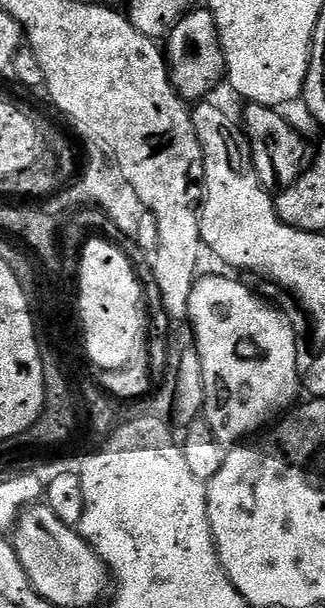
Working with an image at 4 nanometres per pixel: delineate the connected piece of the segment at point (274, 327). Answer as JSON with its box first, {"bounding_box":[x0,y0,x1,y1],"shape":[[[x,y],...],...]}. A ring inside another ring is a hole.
{"bounding_box":[188,275,299,445],"shape":[[[205,275],[195,279],[192,297],[188,299],[188,324],[194,330],[192,347],[198,353],[204,375],[204,421],[221,443],[238,445],[250,437],[245,435],[261,427],[269,428],[299,402],[298,335],[293,325],[276,308],[269,307],[244,284],[234,279],[225,279],[222,275]]]}

